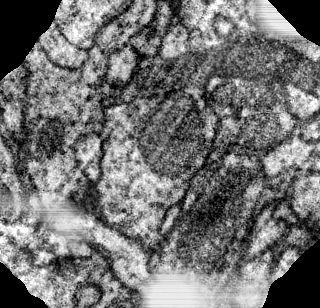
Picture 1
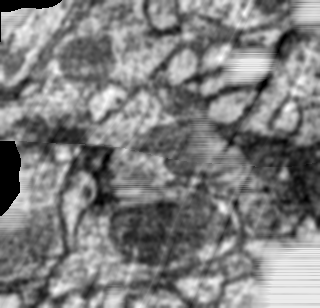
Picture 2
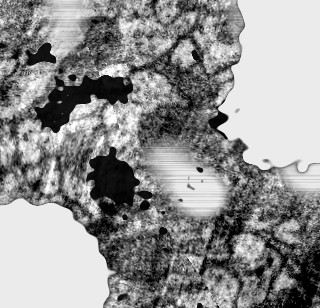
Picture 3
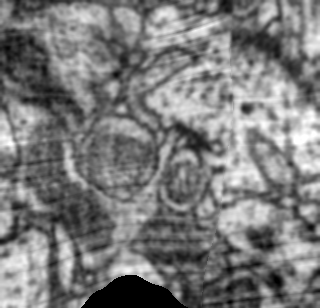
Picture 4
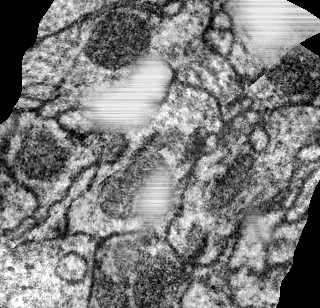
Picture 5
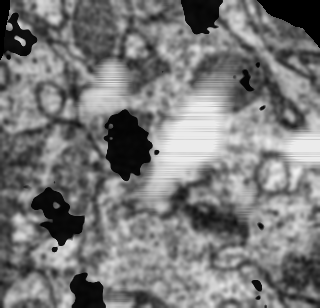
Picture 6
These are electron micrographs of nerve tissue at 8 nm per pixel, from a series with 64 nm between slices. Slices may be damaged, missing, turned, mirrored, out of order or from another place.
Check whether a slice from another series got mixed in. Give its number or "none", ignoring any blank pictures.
4

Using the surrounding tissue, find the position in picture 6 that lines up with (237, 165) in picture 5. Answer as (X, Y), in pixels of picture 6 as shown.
(194, 249)

